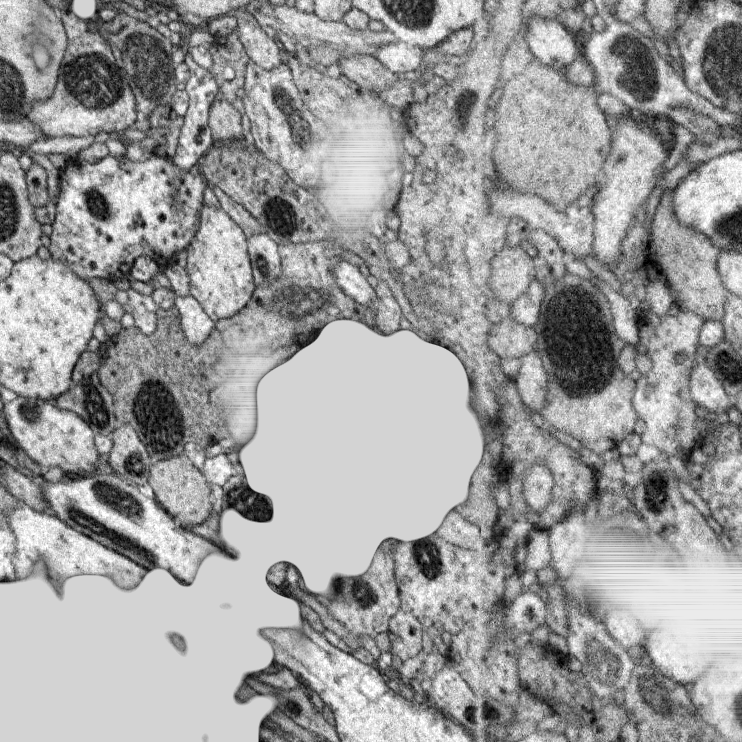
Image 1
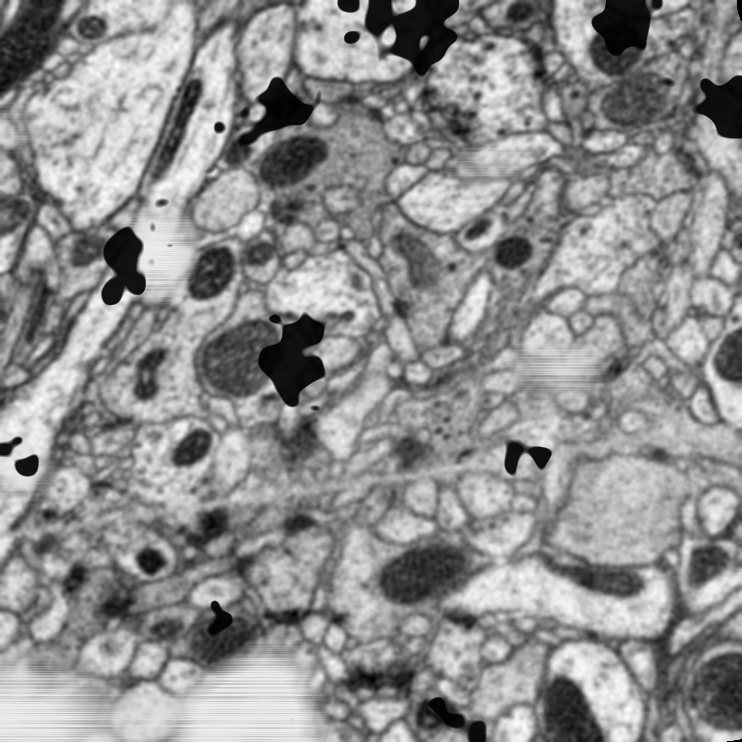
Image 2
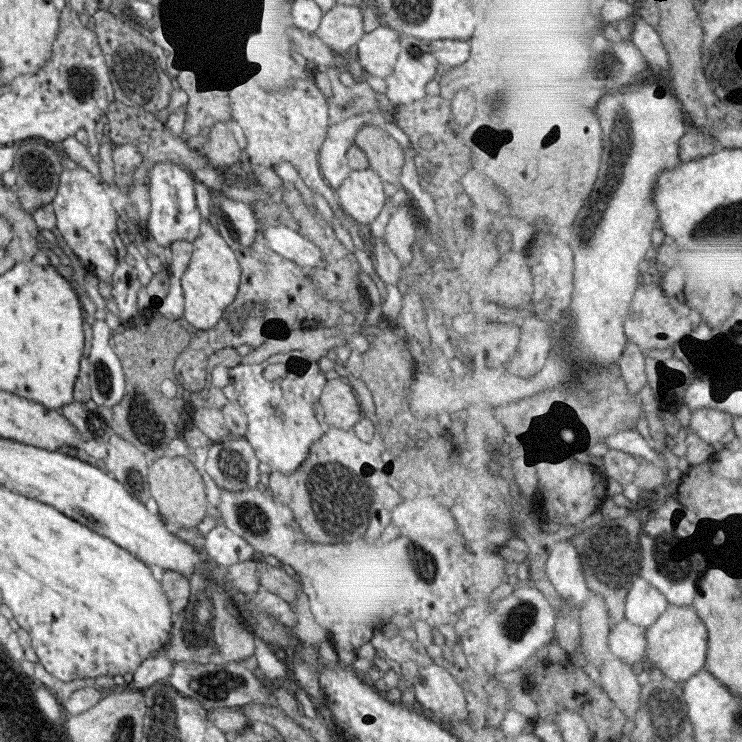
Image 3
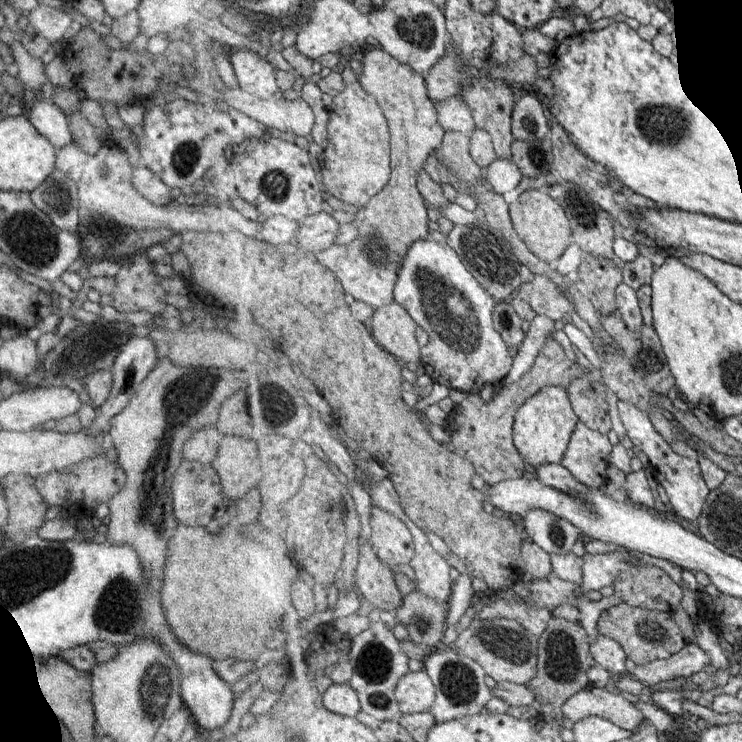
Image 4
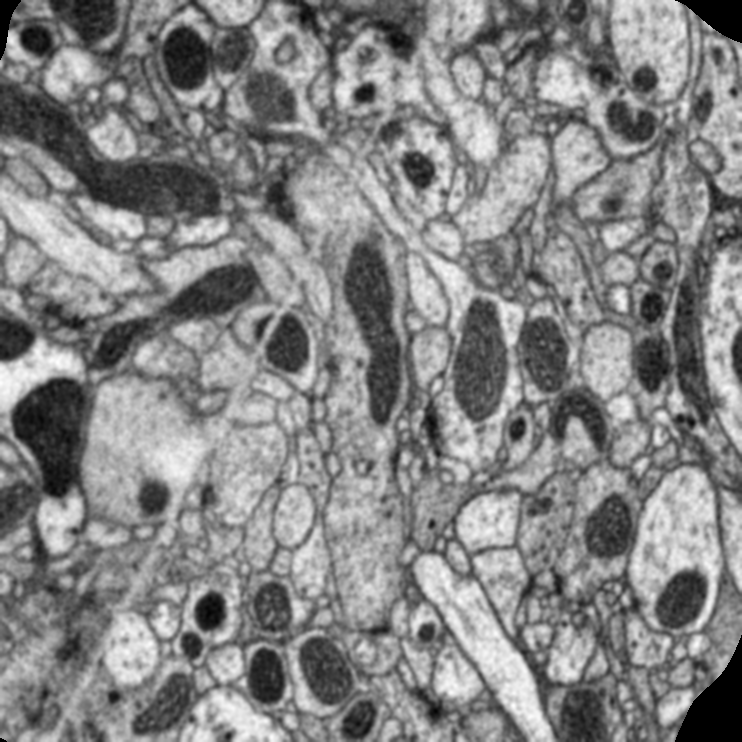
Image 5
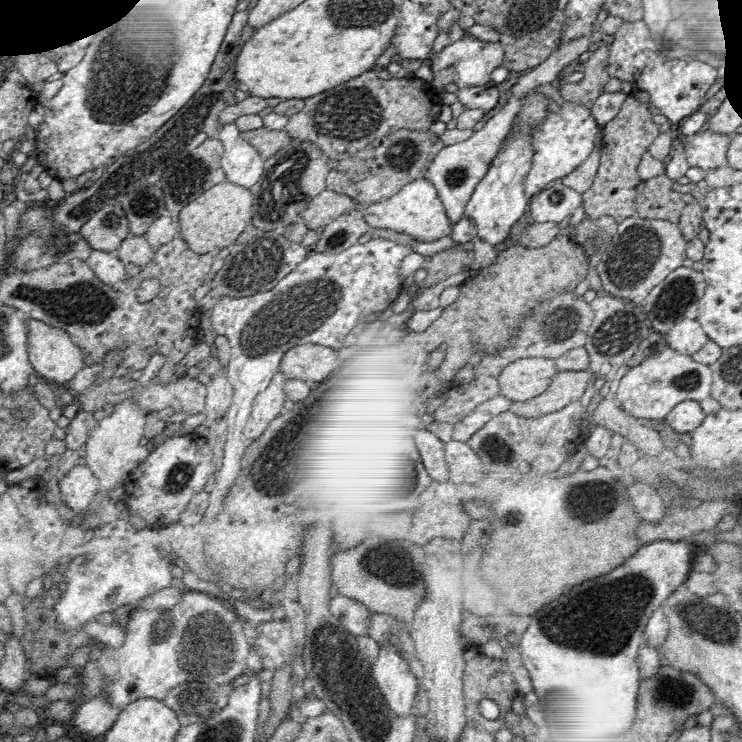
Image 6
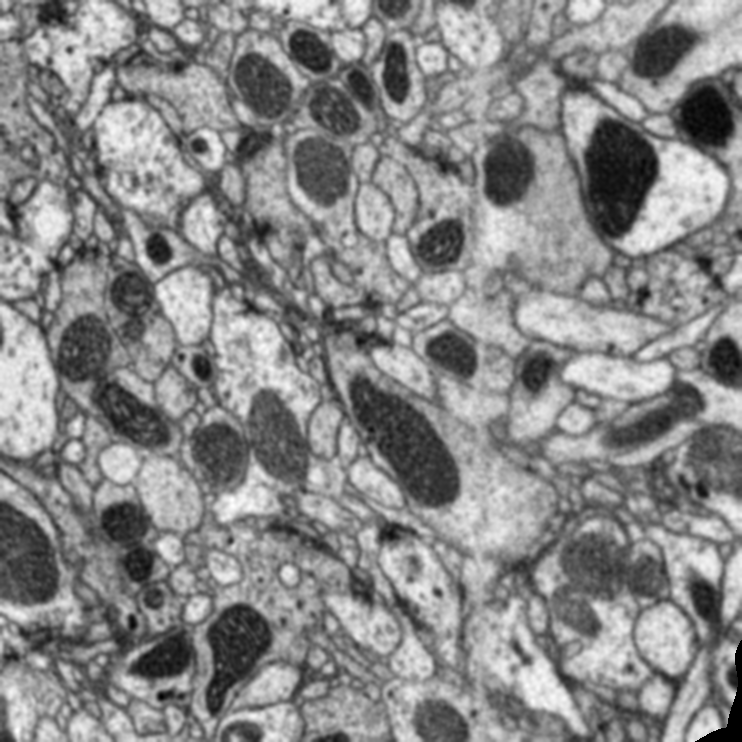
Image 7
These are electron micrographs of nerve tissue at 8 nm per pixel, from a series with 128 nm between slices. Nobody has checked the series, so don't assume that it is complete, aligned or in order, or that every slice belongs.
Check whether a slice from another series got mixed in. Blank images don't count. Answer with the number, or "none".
none

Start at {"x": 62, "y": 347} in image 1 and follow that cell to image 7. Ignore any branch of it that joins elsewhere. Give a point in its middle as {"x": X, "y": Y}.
{"x": 11, "y": 385}

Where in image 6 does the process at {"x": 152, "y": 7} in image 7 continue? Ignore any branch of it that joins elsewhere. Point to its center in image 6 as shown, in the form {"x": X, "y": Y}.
{"x": 707, "y": 151}

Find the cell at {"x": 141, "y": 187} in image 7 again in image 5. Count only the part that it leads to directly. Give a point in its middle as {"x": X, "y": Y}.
{"x": 454, "y": 679}

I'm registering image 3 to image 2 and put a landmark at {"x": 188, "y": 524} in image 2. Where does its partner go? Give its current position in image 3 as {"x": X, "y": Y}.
{"x": 496, "y": 574}

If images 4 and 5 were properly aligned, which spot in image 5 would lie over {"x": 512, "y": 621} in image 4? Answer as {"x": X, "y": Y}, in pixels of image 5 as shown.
{"x": 343, "y": 660}

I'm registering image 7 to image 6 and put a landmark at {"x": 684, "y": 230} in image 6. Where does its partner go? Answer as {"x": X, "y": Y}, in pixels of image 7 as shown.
{"x": 249, "y": 32}

